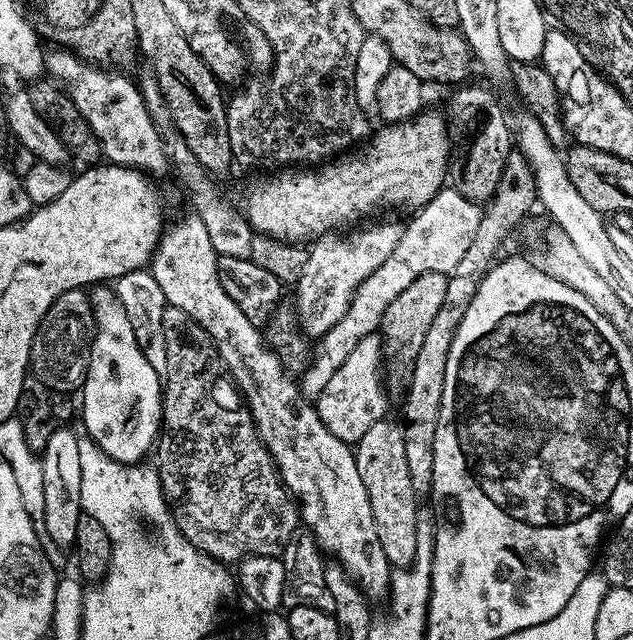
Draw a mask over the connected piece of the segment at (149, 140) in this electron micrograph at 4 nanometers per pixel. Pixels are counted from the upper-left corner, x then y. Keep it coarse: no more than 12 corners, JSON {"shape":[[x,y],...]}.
{"shape":[[46,54],[46,70],[102,144],[102,158],[167,169],[168,151],[125,73]]}

